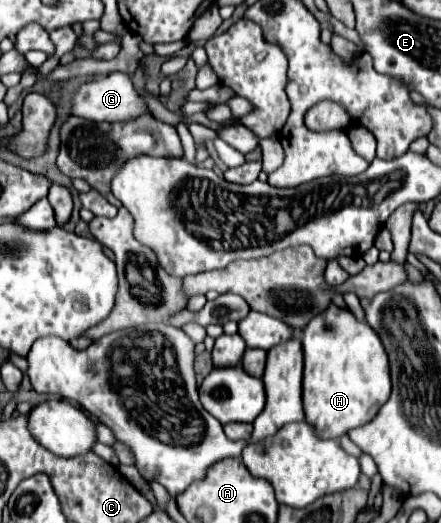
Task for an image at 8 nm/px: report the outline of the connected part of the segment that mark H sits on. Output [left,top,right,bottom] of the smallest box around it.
[303,304,391,438]

